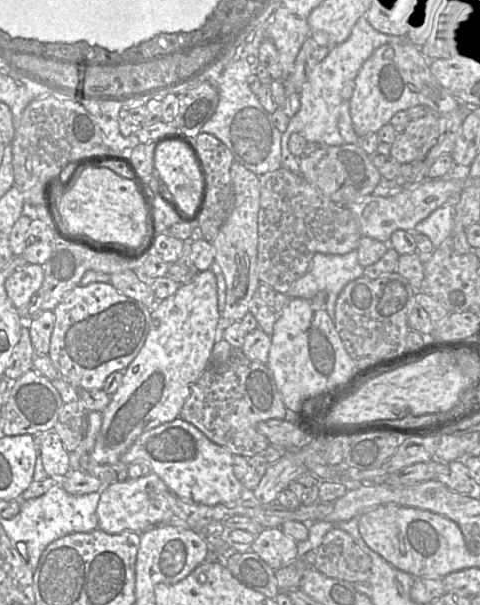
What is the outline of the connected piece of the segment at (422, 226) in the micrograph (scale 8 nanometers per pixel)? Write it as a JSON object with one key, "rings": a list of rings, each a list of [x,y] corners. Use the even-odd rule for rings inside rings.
{"rings":[[[445,204],[418,223],[414,231],[426,235],[436,248],[452,235],[453,220],[454,206]]]}

